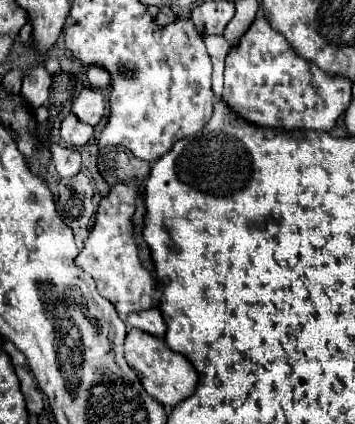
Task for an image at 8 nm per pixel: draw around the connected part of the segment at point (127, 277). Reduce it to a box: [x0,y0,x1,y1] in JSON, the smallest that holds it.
[76,180,162,316]

